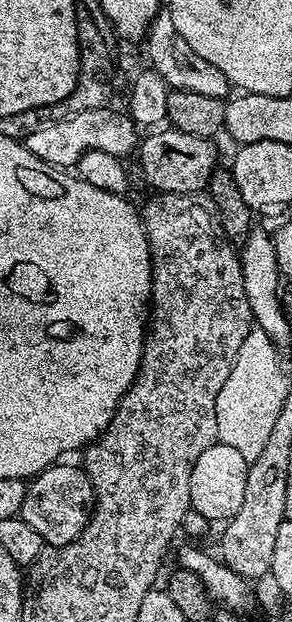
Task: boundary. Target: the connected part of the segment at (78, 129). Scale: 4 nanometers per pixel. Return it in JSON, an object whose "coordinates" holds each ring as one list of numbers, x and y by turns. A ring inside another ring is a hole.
{"coordinates":[[111,106,102,109,89,109,84,113,75,114,75,118,63,118,62,120,51,120,42,123,41,127,35,129,34,133,22,140,24,147,30,149,34,157,38,157,51,167,61,169,75,168,76,162,84,154,94,149,102,149,102,153,114,153,121,157,137,150,142,138,137,124,133,122,132,116,123,110,114,111]]}

